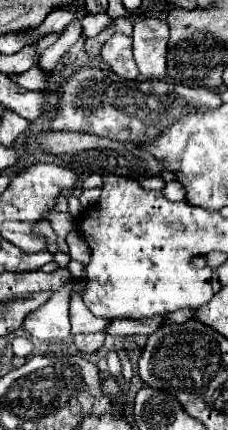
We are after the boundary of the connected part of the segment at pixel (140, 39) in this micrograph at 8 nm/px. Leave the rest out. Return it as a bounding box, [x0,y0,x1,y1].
[134,17,168,79]

